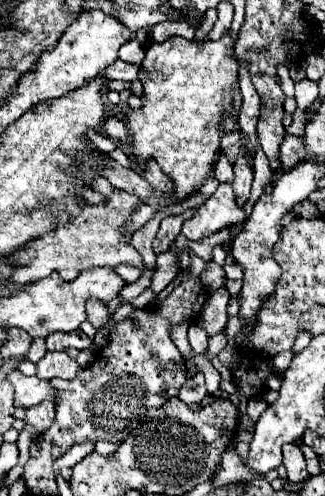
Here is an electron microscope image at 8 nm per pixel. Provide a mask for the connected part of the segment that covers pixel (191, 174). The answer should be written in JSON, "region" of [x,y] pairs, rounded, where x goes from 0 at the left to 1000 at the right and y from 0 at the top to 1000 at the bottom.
{"region":[[[698,60],[674,81],[575,81],[557,73],[526,73],[514,85],[465,89],[440,137],[452,153],[434,149],[440,165],[440,218],[391,222],[403,306],[422,319],[422,339],[446,343],[452,323],[477,319],[508,351],[538,367],[538,403],[563,403],[588,387],[612,383],[655,347],[655,323],[680,302],[680,282],[698,270],[735,266],[735,238],[717,234],[717,169],[735,165],[735,125],[717,113],[723,77]]]}

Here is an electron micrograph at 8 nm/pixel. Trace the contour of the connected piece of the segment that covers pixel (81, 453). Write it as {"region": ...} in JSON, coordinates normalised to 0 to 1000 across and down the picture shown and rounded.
{"region":[[[255,891],[255,895],[237,895],[231,903],[218,903],[200,919],[188,919],[188,923],[175,923],[175,954],[188,950],[194,940],[212,940],[212,944],[225,944],[237,931],[249,931],[268,915],[280,915],[286,911],[286,891]]]}

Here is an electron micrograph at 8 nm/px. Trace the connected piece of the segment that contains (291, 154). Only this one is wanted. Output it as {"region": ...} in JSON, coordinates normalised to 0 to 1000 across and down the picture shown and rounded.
{"region":[[[883,270],[883,274],[871,278],[871,286],[865,286],[865,310],[858,310],[865,335],[871,335],[877,343],[895,343],[914,327],[938,323],[938,315],[945,315],[945,306],[932,302],[926,278]]]}

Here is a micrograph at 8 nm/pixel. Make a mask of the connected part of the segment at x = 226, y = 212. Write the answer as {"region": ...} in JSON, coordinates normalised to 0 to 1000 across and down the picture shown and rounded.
{"region":[[[686,367],[674,371],[674,379],[662,383],[662,391],[649,399],[637,399],[637,407],[625,407],[600,435],[563,452],[563,472],[582,484],[612,484],[625,476],[643,476],[680,460],[717,456],[742,444],[754,444],[754,415],[729,411],[729,399],[717,395],[717,379],[711,367]]]}

